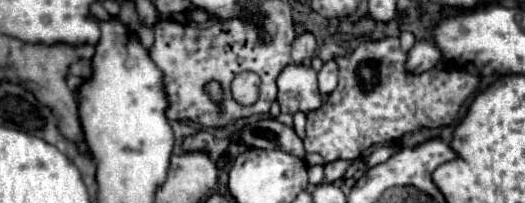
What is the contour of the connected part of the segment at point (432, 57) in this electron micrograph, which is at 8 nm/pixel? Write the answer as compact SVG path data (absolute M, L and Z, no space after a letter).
M419 41L413 45L413 49L407 53L407 63L405 69L409 73L425 73L429 69L433 69L437 65L437 61L441 59L439 49L431 43L431 41Z

